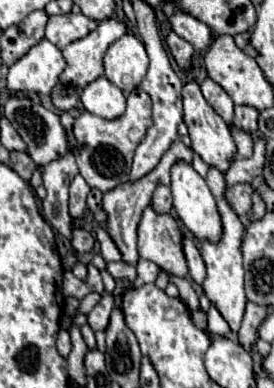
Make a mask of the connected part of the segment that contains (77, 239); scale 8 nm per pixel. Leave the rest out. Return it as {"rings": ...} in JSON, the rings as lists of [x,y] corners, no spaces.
{"rings":[[[72,229],[72,247],[76,253],[90,253],[96,239],[92,237],[92,233],[84,231],[84,229]]]}

